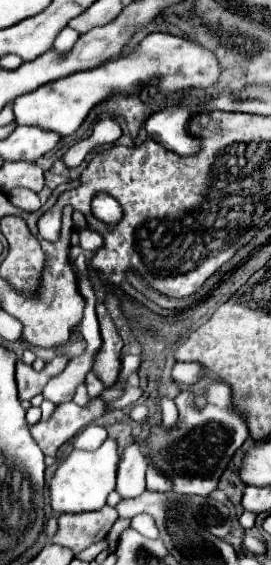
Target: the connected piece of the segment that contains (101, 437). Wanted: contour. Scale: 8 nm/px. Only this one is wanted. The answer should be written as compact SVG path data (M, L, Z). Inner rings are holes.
M90 424L84 432L80 432L80 434L74 438L74 448L96 450L96 448L106 440L106 438L108 438L106 428L96 426L96 424Z

